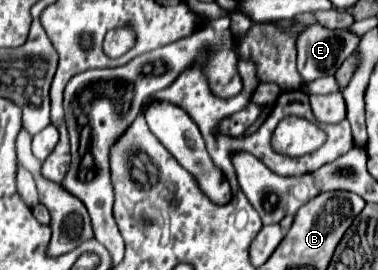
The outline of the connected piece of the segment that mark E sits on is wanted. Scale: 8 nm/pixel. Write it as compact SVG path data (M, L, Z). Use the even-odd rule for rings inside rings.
M320 24L302 28L296 38L298 72L304 82L336 74L338 66L354 52L358 36L348 30L328 30Z

